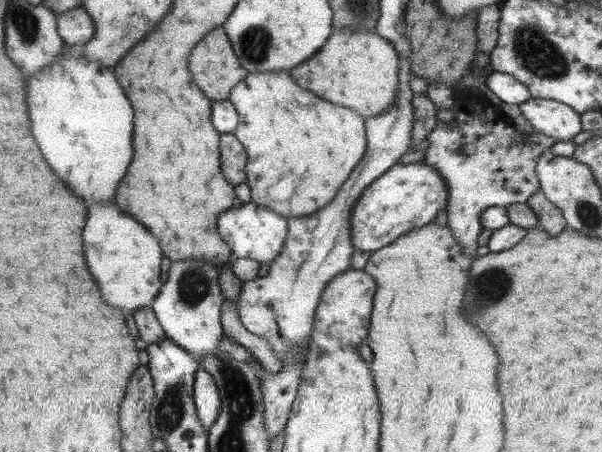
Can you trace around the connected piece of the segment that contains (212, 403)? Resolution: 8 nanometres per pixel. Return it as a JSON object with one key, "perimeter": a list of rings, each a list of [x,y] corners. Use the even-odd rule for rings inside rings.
{"perimeter":[[[201,368],[194,374],[193,404],[202,428],[209,429],[219,414],[219,395],[213,377]]]}

